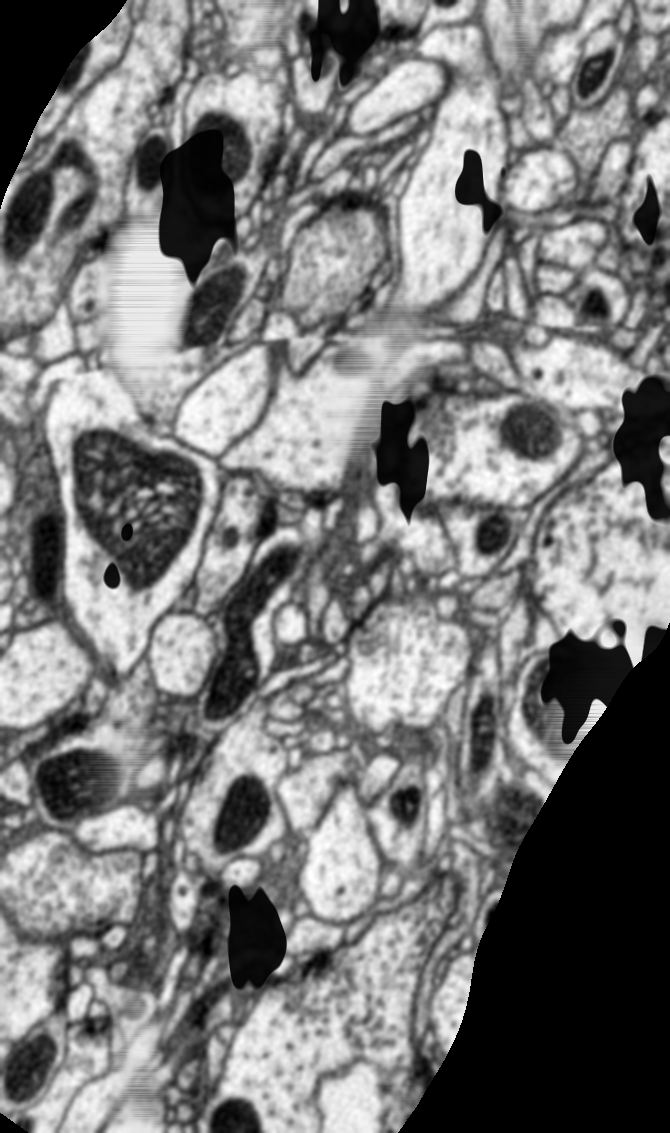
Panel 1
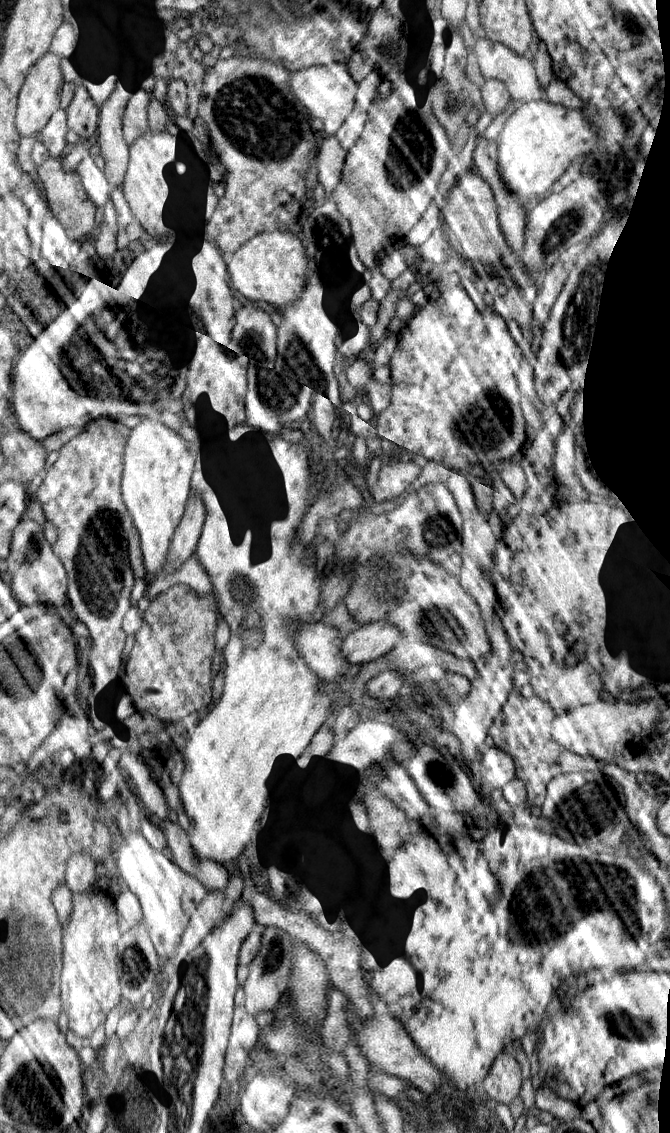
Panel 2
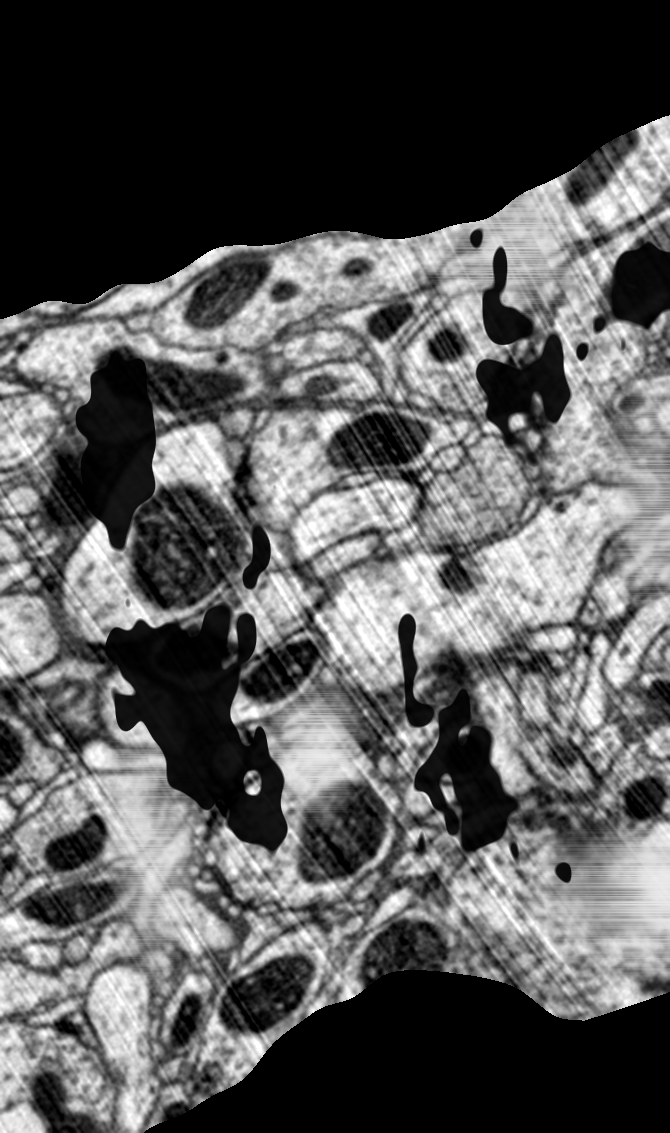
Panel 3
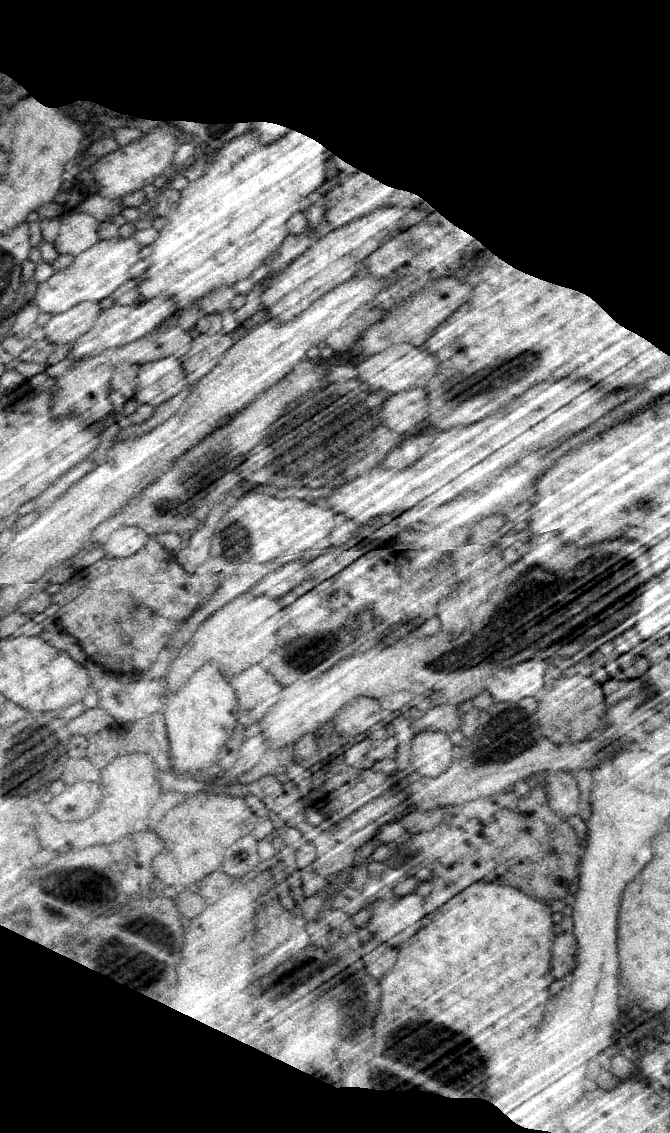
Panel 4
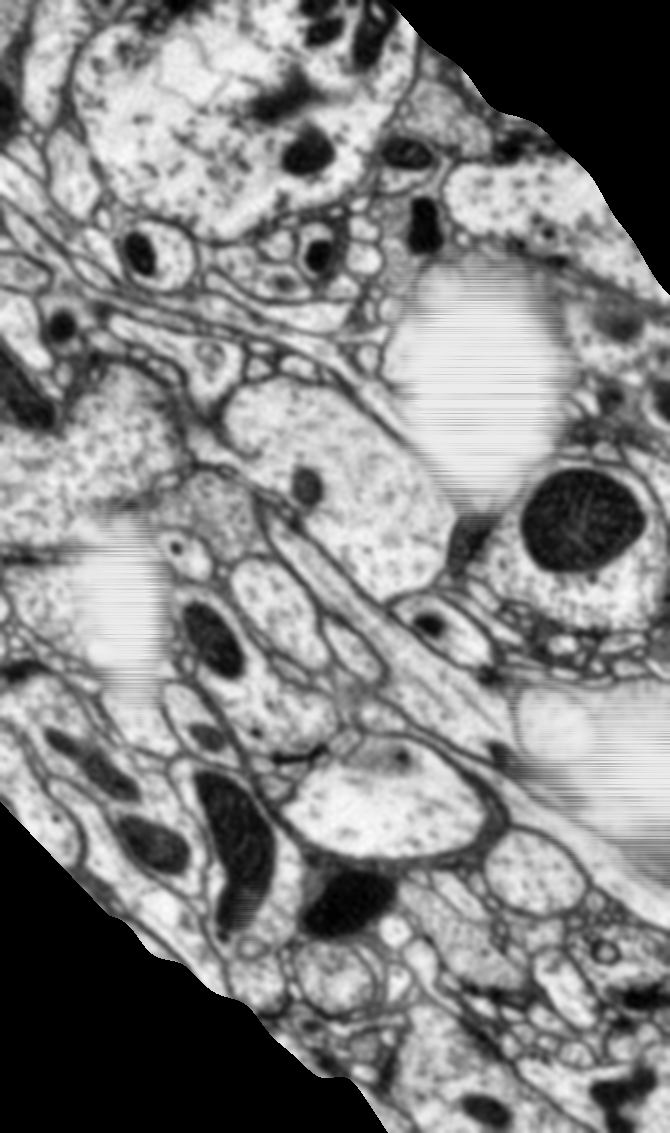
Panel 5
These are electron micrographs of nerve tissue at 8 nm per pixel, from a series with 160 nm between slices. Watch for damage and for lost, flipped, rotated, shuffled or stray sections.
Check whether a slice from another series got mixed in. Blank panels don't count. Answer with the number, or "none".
4

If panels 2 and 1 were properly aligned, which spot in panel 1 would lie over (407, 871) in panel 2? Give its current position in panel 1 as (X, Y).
(621, 219)

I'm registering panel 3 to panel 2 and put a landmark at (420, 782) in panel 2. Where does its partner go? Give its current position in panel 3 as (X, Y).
(669, 663)

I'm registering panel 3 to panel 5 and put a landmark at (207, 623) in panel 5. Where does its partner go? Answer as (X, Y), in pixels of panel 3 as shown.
(393, 444)

